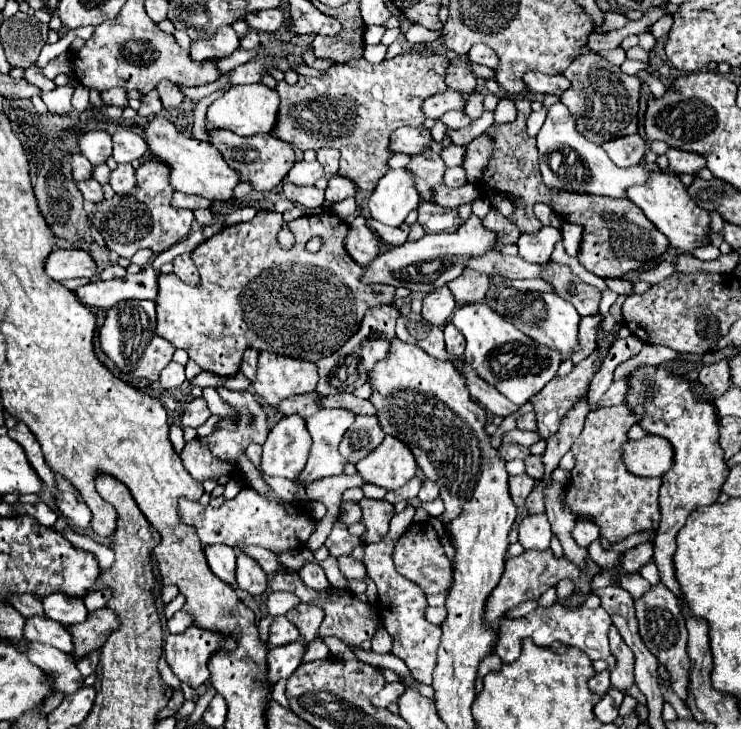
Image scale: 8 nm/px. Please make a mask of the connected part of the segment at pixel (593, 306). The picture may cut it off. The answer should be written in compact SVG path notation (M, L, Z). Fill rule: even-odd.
M550 263L546 267L546 281L556 289L556 295L570 301L580 315L596 315L600 305L600 289L584 283L576 275L570 273L566 265Z

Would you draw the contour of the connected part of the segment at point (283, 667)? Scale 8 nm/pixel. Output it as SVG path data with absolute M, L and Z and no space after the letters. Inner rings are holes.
M306 641L274 647L268 653L268 681L274 685L280 679L288 679L302 665L306 647L308 647Z

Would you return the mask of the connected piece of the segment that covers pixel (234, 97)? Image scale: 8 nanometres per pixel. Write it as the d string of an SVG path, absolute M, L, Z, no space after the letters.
M254 83L254 85L232 85L222 97L218 97L206 111L208 127L228 129L238 135L254 135L254 133L270 133L276 123L280 97L274 89Z

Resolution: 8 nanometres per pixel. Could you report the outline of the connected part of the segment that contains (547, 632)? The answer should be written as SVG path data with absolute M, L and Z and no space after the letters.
M556 601L554 605L538 607L532 613L520 617L520 619L502 619L500 641L498 641L496 653L500 655L500 659L504 663L512 663L520 655L520 641L524 637L532 637L532 641L536 641L536 645L540 645L540 647L550 647L554 641L560 641L564 645L582 649L594 661L596 659L606 659L610 655L610 649L608 649L610 627L612 627L612 621L602 607L598 607L598 609L578 607L576 611L570 611Z

